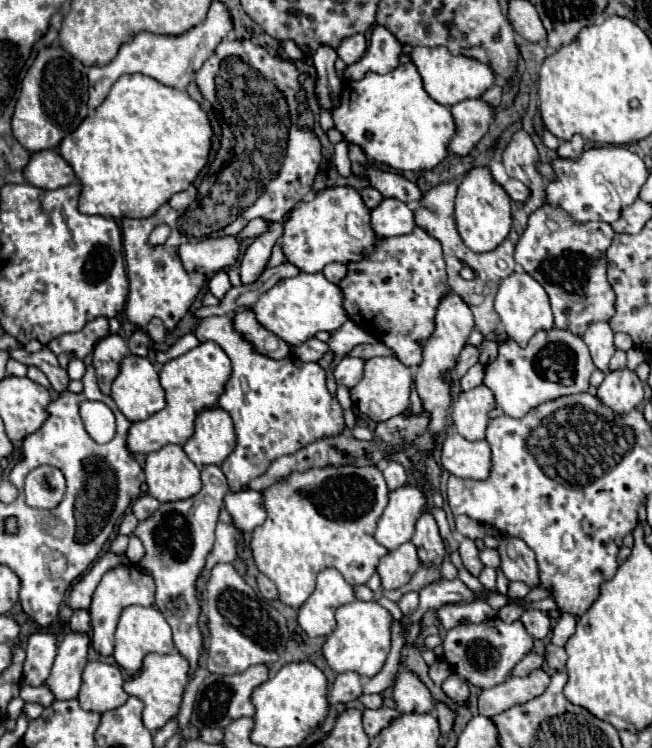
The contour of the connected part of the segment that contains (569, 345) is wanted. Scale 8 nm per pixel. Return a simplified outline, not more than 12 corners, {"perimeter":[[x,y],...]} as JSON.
{"perimeter":[[554,327],[524,349],[500,343],[484,385],[520,419],[588,391],[594,363],[580,337]]}

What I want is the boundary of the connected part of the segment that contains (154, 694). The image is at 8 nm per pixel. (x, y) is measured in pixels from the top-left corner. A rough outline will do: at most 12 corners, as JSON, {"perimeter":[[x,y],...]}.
{"perimeter":[[148,653],[124,691],[144,703],[144,725],[180,709],[190,667],[182,655]]}

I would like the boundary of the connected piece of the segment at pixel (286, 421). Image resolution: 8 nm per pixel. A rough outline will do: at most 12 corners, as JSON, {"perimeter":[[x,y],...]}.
{"perimeter":[[232,317],[198,341],[232,361],[218,405],[238,445],[236,493],[282,455],[340,435],[344,413],[318,363],[274,361]]}

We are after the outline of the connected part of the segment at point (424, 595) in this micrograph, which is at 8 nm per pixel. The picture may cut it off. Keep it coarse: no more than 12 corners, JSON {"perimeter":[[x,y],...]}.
{"perimeter":[[440,579],[419,592],[420,608],[404,625],[444,603],[478,599],[460,579]]}

